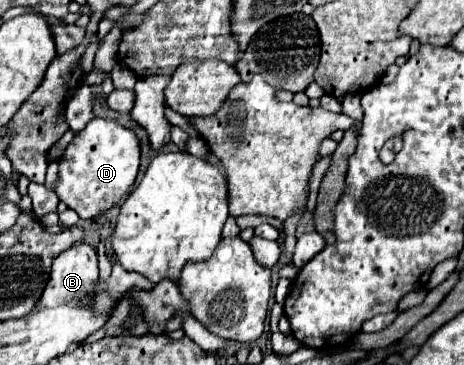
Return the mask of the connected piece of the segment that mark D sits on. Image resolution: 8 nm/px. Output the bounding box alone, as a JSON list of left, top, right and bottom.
[55,117,141,219]

